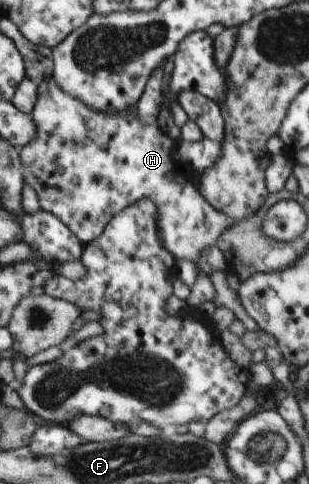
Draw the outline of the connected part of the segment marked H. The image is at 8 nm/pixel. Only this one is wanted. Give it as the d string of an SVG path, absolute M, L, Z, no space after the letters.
M46 76L43 80L43 84L40 84L39 88L39 100L36 103L36 107L31 112L36 124L36 137L27 143L20 150L20 161L22 164L23 178L25 183L29 183L33 190L36 190L37 196L40 200L40 208L54 214L63 224L72 232L75 236L86 246L88 243L93 242L96 238L101 236L103 229L115 214L121 212L123 208L127 208L130 204L137 203L139 199L143 197L149 197L158 208L158 229L163 239L164 247L171 251L171 254L178 259L185 259L191 262L199 258L200 252L208 246L215 245L219 235L227 230L235 220L230 216L224 214L220 210L217 210L212 204L209 204L204 196L197 190L194 185L195 173L188 164L180 157L179 152L179 140L170 138L170 136L159 125L143 124L136 115L136 107L130 107L120 113L113 112L113 114L103 114L103 112L93 112L89 110L83 101L77 100L70 93L63 92L62 88L54 81L53 78Z

